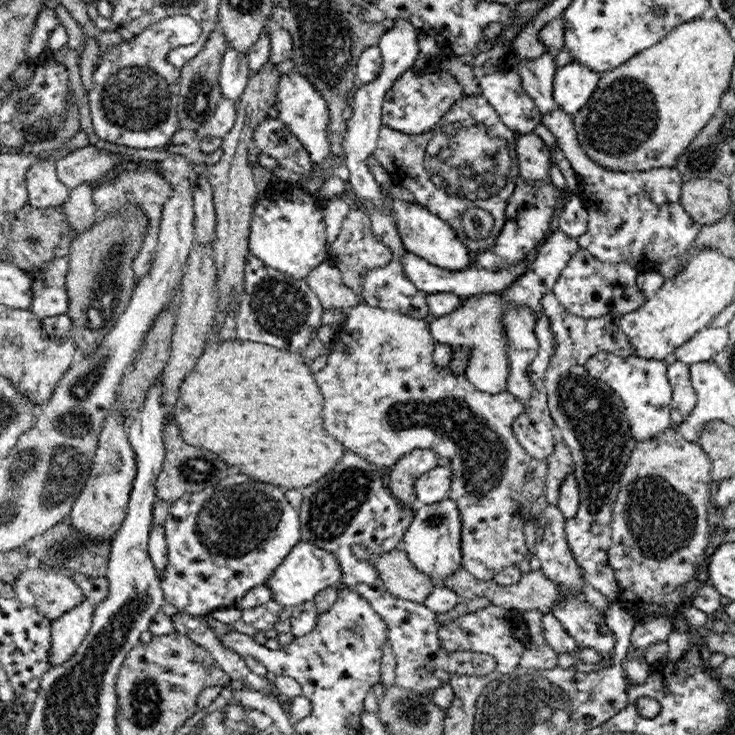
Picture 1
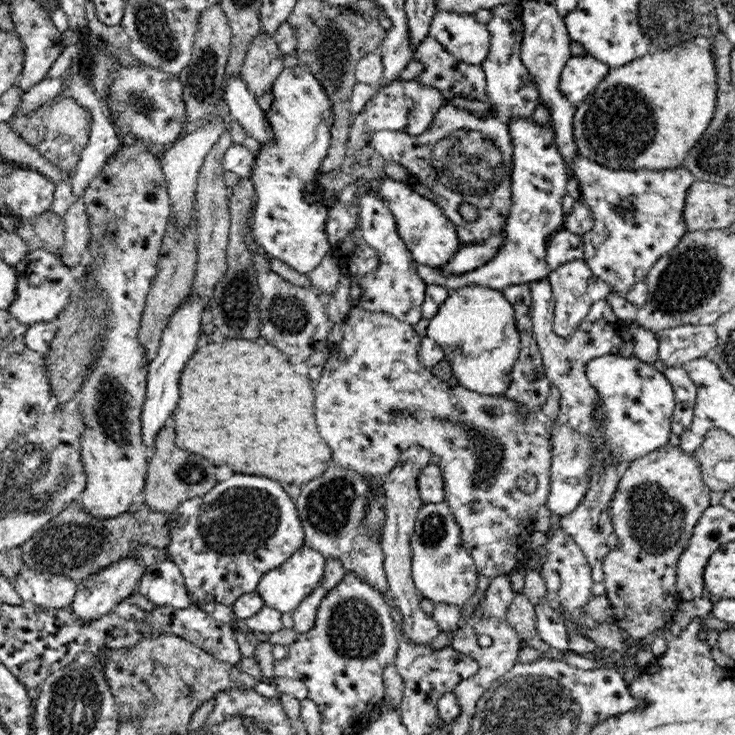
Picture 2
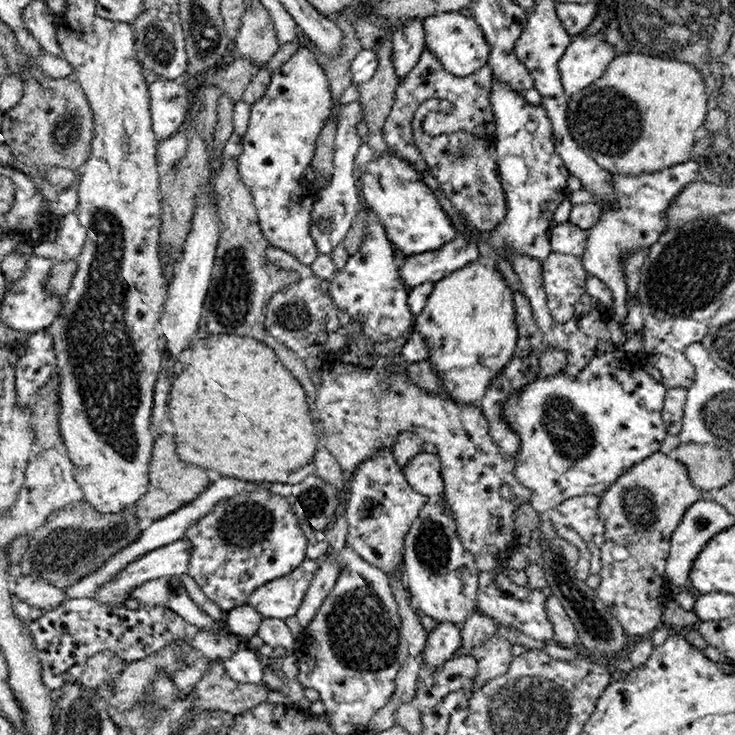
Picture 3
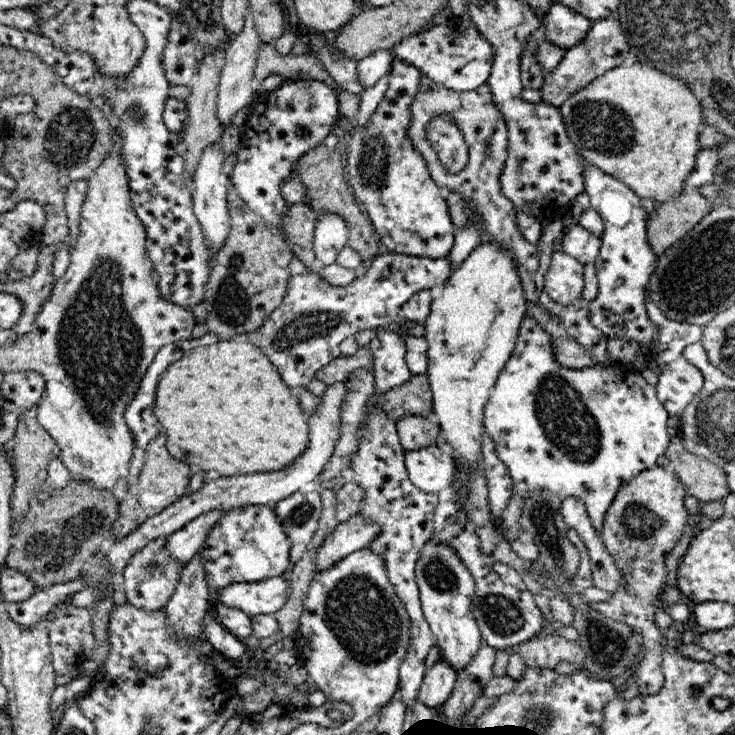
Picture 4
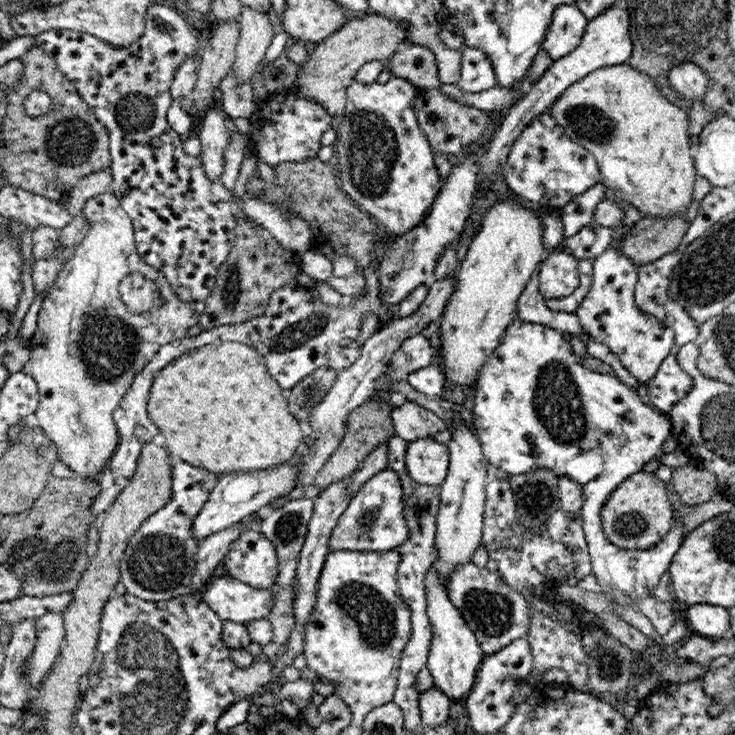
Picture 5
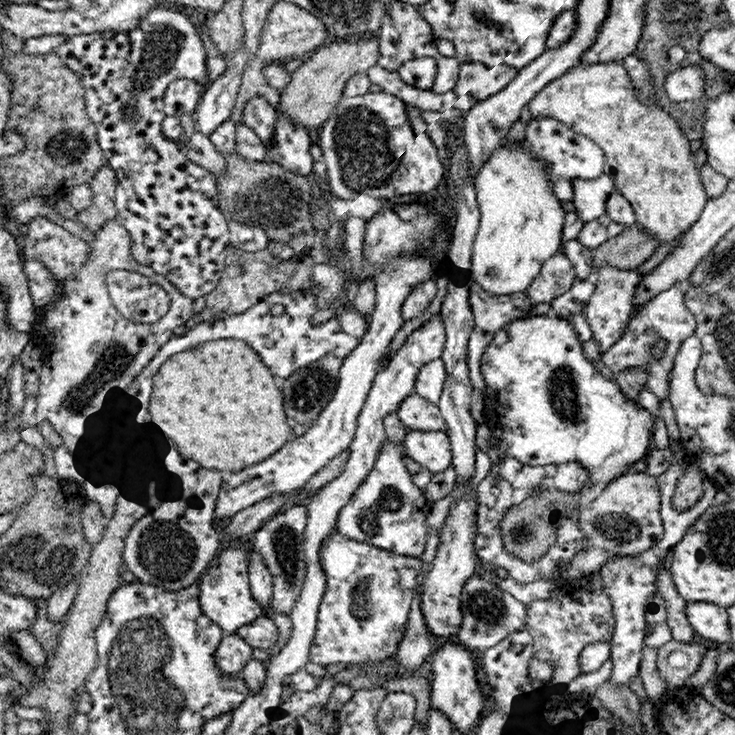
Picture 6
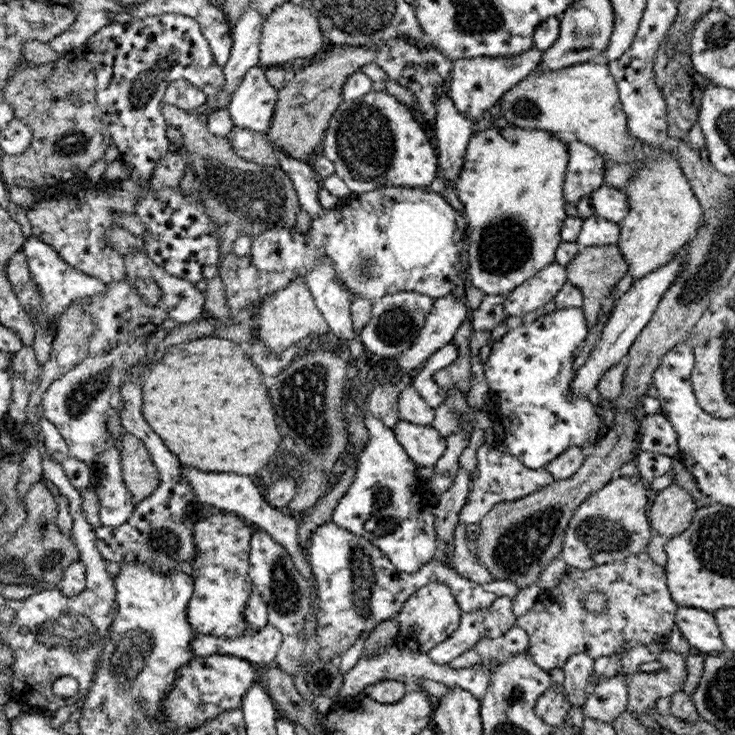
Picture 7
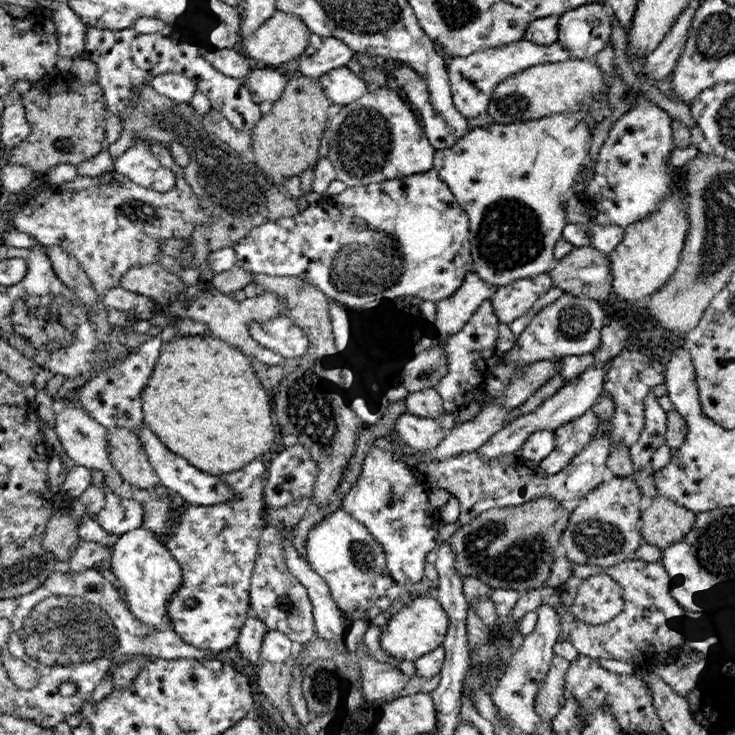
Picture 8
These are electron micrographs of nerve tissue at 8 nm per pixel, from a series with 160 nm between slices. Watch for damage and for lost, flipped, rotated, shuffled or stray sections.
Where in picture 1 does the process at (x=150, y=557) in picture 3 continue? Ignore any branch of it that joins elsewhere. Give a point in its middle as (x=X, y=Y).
(x=68, y=633)

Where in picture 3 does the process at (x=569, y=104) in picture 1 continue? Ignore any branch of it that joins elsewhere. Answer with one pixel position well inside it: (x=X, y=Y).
(x=586, y=58)

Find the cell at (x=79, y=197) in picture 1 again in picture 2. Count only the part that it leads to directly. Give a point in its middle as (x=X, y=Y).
(x=78, y=228)

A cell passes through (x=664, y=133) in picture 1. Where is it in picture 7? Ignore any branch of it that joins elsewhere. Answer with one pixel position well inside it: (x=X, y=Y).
(x=663, y=216)

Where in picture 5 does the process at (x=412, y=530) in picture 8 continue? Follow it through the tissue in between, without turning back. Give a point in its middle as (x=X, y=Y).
(x=375, y=521)

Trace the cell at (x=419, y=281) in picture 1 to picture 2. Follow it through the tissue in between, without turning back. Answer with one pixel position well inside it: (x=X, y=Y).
(x=540, y=176)

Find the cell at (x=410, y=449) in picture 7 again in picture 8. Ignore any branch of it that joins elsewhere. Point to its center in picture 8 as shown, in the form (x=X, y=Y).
(x=423, y=434)

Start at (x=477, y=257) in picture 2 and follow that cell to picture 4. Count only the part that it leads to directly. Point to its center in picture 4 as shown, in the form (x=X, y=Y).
(x=305, y=331)

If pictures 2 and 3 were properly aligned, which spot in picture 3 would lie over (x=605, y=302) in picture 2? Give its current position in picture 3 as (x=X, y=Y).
(x=600, y=296)

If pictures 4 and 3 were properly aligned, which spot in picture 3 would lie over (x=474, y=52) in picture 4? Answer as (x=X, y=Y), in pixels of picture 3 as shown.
(x=469, y=46)

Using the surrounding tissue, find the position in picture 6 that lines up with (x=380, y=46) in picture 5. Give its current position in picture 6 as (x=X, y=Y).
(x=376, y=49)

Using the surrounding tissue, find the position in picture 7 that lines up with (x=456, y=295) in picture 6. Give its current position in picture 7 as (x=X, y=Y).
(x=452, y=298)

